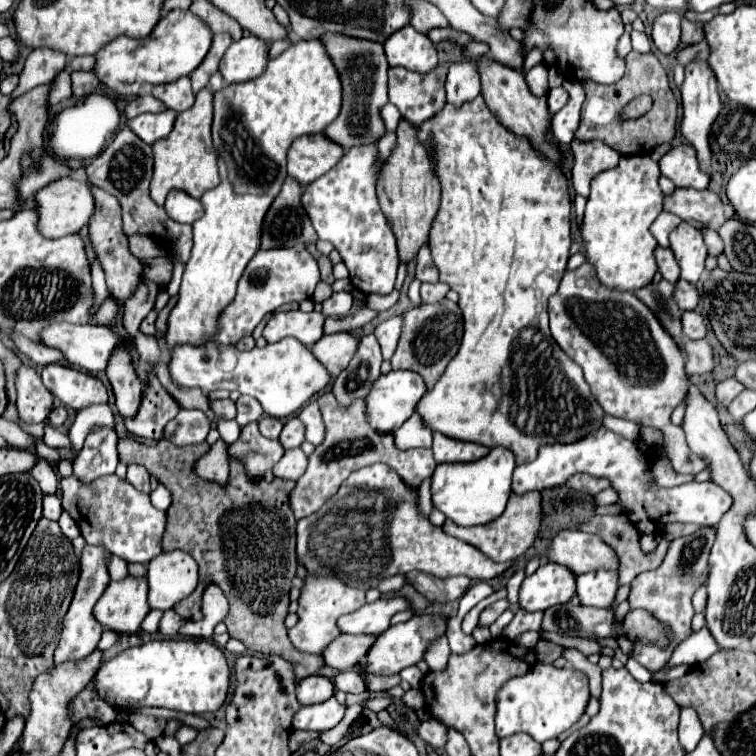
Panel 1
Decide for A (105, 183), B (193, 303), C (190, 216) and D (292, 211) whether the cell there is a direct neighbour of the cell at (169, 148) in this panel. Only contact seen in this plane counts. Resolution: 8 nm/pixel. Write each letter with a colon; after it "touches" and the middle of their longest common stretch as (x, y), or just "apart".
A: touches (152, 178)
B: touches (213, 148)
C: touches (180, 189)
D: apart

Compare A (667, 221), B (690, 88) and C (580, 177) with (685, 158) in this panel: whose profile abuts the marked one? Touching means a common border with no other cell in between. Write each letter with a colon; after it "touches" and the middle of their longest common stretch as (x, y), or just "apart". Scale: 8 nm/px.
A: apart
B: touches (696, 158)
C: apart

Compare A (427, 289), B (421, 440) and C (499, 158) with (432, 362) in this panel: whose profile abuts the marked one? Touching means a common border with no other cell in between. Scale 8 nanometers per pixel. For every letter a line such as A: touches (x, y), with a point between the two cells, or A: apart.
A: touches (434, 302)
B: apart
C: touches (457, 349)

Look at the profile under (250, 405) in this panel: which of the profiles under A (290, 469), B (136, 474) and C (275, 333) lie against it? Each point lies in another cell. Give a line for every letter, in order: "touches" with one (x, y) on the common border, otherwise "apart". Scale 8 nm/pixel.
A: apart
B: apart
C: apart

